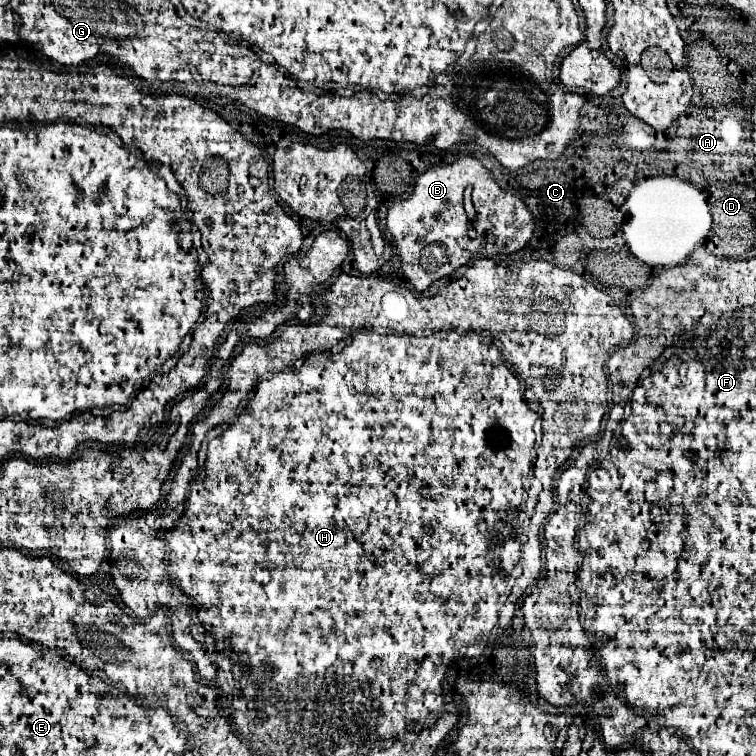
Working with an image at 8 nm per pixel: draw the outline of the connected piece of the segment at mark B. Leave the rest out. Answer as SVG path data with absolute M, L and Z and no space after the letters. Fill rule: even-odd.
M472 156L461 157L451 164L445 164L445 167L433 167L419 173L413 193L389 207L387 227L399 251L403 273L417 291L425 291L441 277L449 277L478 253L484 256L516 253L525 247L535 231L533 215L527 211L523 201L507 192L503 198L503 190L495 183L491 172ZM466 185L473 187L473 205L477 211L473 221L473 227L477 229L477 237L474 238L467 237L469 221L463 209Z

